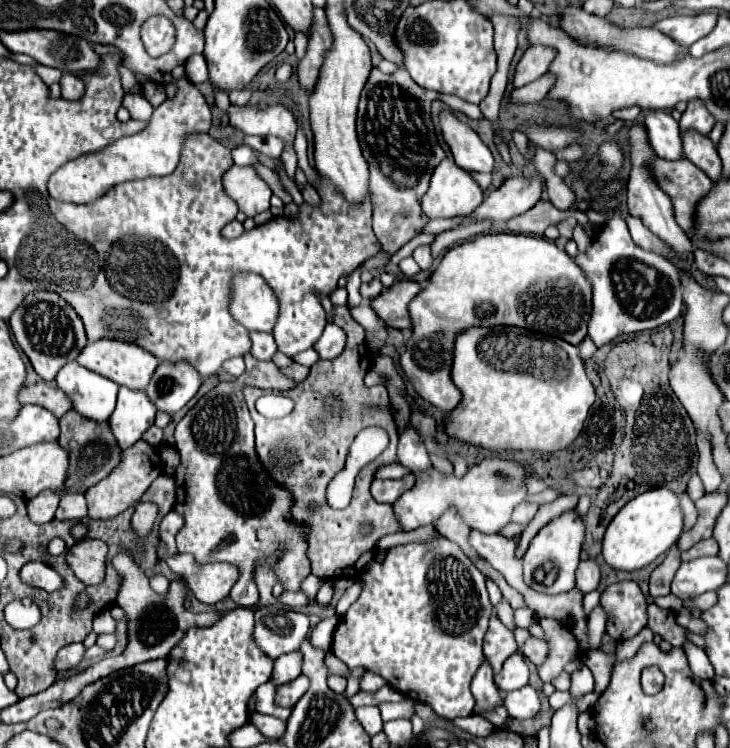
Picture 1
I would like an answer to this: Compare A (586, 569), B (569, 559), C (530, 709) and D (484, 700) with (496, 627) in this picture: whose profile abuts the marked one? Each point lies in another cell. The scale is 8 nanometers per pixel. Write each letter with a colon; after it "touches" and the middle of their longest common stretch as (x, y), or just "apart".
A: apart
B: apart
C: apart
D: touches (490, 666)

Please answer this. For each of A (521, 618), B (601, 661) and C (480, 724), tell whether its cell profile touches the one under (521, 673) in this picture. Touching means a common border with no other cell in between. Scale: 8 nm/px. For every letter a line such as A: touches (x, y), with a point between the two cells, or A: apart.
A: apart
B: apart
C: apart

